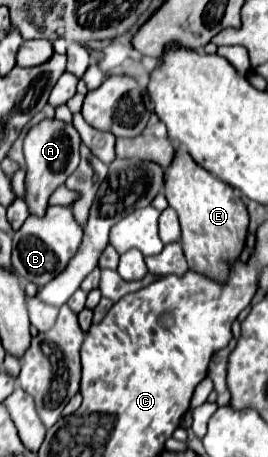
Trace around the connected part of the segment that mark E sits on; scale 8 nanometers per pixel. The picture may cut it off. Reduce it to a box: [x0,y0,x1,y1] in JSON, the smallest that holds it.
[165,149,249,281]

